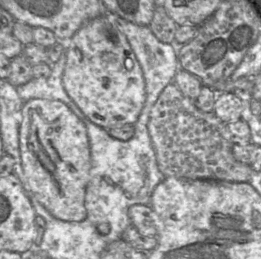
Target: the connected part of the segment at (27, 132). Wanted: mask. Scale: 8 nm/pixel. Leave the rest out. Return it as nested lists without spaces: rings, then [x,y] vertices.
[[[28,100],[22,107],[19,148],[22,171],[35,199],[56,219],[85,220],[84,198],[90,180],[91,153],[84,123],[61,101]]]

